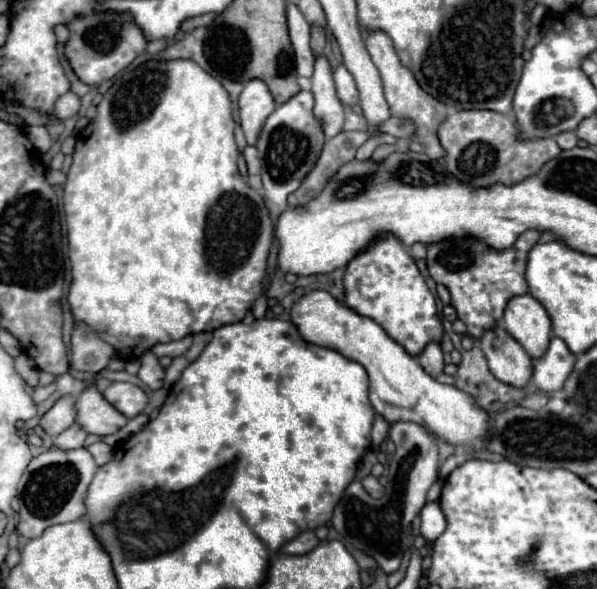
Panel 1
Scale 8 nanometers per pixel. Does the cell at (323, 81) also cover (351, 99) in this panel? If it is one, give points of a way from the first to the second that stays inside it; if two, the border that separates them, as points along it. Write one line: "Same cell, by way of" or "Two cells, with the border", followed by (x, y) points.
Two cells, with the border (334, 67), (333, 77), (335, 80), (337, 95), (339, 96), (340, 102), (343, 103), (345, 107)

